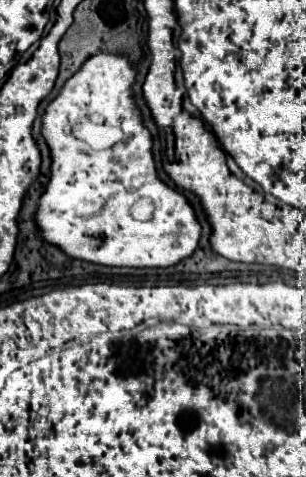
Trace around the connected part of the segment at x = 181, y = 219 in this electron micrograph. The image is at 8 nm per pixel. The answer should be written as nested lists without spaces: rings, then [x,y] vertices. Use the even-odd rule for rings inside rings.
[[[99,53],[89,57],[83,67],[65,83],[61,93],[47,105],[43,117],[43,135],[51,149],[53,165],[49,185],[39,199],[35,221],[41,229],[41,237],[61,247],[69,257],[117,267],[169,267],[195,251],[201,225],[185,195],[157,179],[151,155],[151,133],[145,129],[131,95],[133,81],[135,69],[125,57]],[[81,117],[87,117],[96,124],[119,127],[123,131],[123,139],[105,151],[91,149],[85,141],[73,135],[73,127]],[[135,201],[143,203],[143,211],[154,211],[153,217],[147,221],[133,219],[131,207]]]

